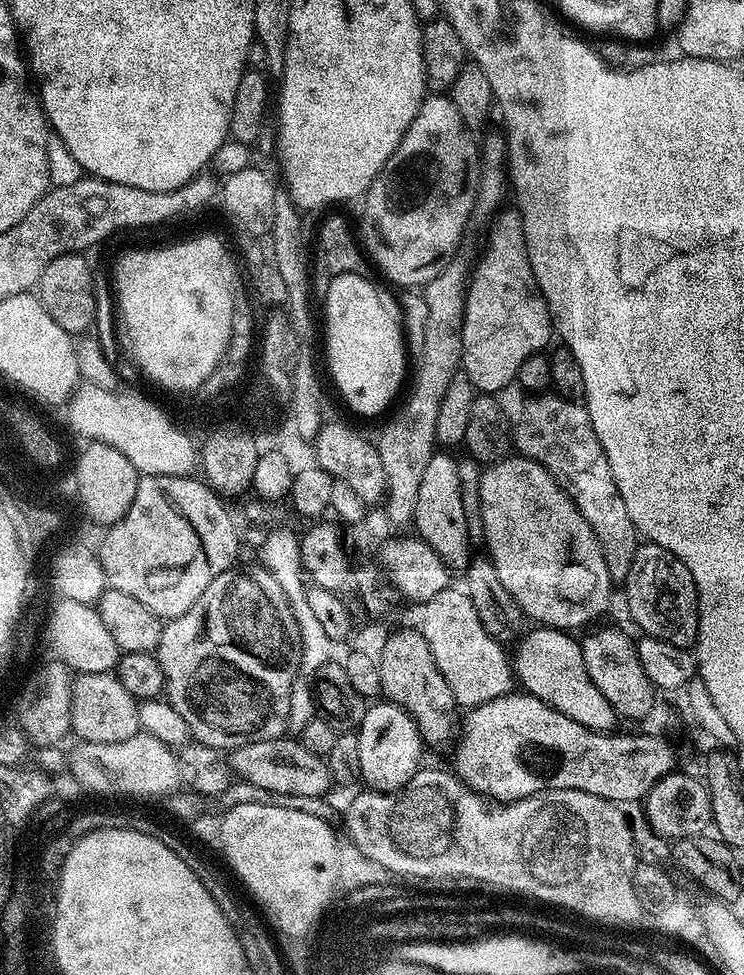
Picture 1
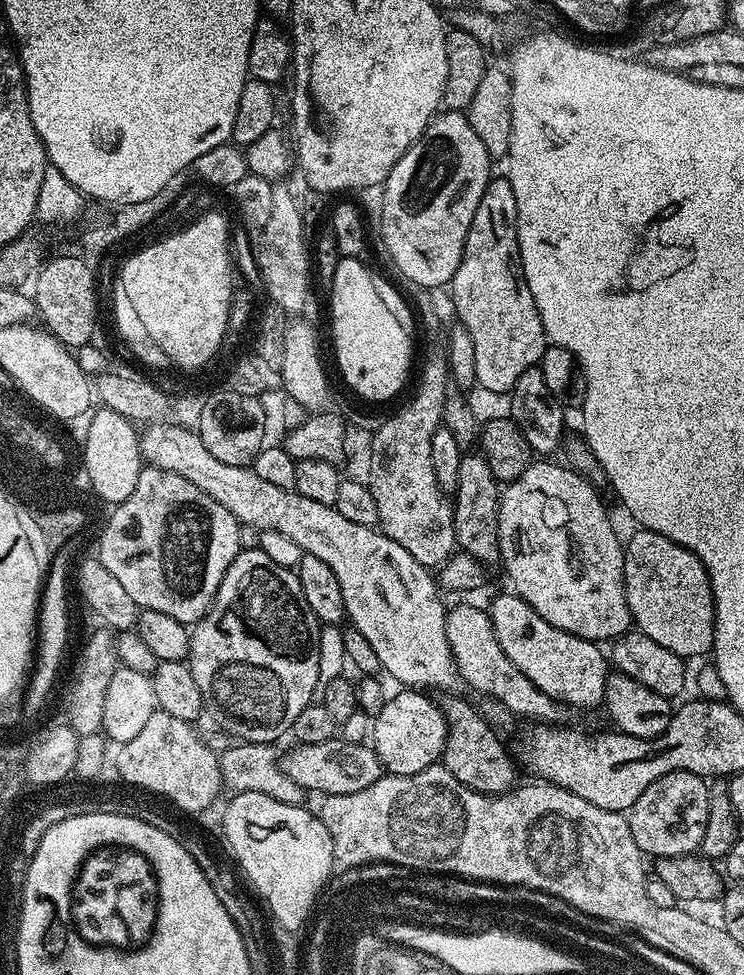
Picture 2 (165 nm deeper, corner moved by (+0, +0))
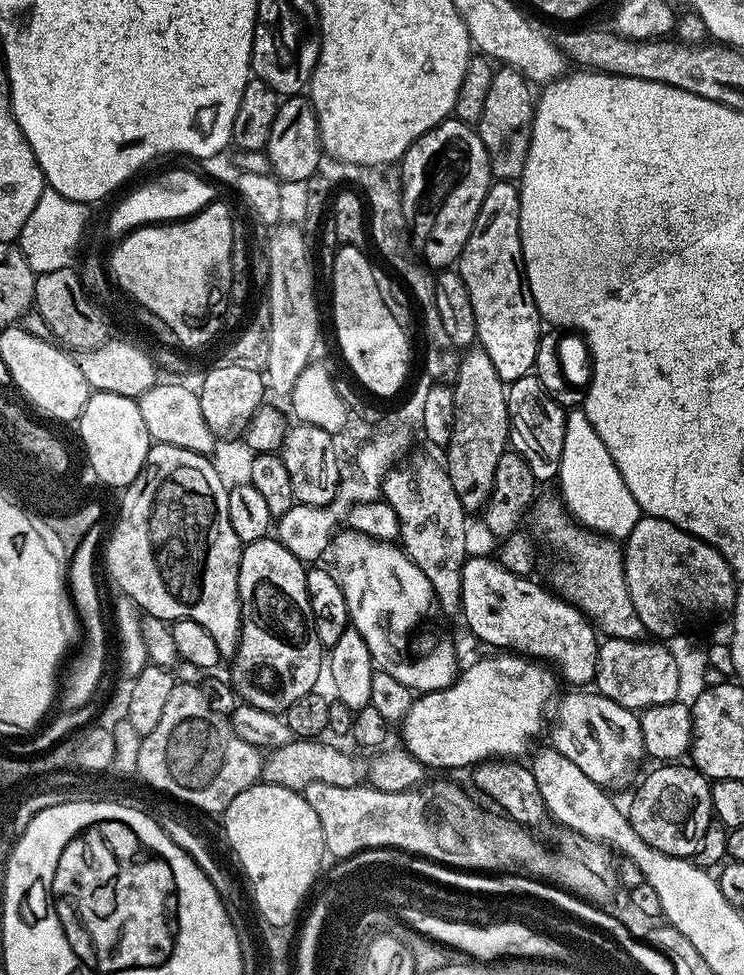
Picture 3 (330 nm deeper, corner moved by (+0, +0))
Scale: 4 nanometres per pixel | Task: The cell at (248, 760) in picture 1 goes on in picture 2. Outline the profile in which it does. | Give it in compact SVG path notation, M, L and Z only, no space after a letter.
M335 743L296 744L288 753L279 757L279 765L284 773L293 779L305 793L324 792L325 797L338 794L358 794L366 790L366 786L374 786L382 775L380 759L370 746L359 749L360 760L356 756L347 756L343 747L335 748Z

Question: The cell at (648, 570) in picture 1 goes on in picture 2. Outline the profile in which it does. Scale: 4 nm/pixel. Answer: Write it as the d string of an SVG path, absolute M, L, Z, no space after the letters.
M636 530L623 550L624 589L633 625L674 654L707 657L714 638L714 606L702 562L690 550L670 542L670 538L647 530Z

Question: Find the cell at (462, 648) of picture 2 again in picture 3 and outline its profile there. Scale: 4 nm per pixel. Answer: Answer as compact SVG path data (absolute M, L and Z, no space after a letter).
M572 690L569 696L562 697L556 720L560 723L560 741L555 741L554 747L563 756L570 758L570 762L574 762L574 766L578 766L578 770L582 770L582 774L586 774L586 778L590 778L595 784L616 784L635 770L640 759L645 759L639 715L626 706L618 706L618 702L600 695L595 690Z

